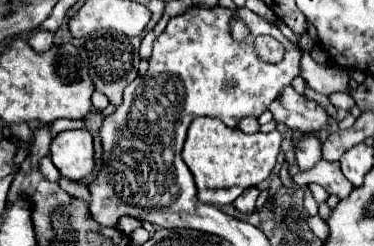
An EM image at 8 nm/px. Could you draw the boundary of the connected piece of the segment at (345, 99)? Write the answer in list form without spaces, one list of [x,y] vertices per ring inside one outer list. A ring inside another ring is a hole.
[[[332,93],[330,95],[330,103],[334,107],[342,107],[346,111],[350,111],[356,105],[356,101],[354,101],[354,97],[350,93]]]

